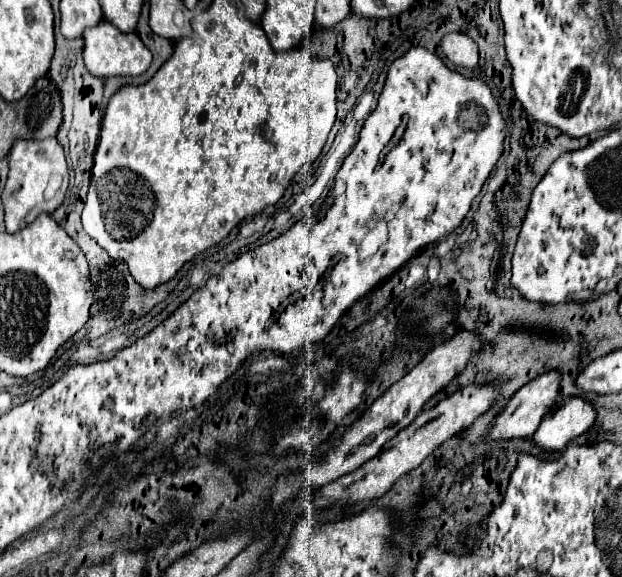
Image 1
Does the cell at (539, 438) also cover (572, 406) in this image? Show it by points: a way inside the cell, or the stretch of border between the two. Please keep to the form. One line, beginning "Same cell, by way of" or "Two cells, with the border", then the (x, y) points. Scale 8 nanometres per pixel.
Same cell, by way of (560, 422)

